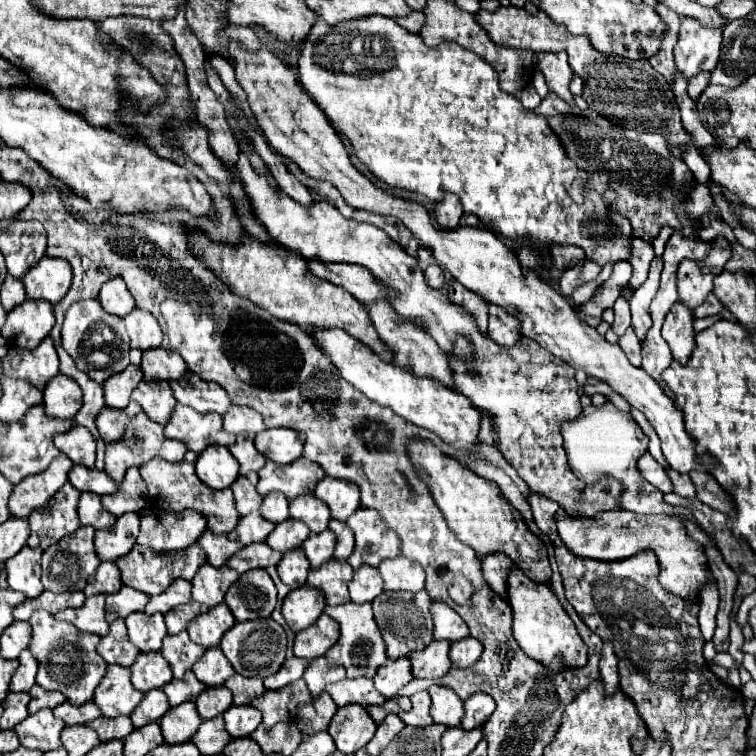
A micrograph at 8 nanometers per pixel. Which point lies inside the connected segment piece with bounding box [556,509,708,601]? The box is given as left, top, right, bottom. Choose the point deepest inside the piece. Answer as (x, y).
(613, 535)

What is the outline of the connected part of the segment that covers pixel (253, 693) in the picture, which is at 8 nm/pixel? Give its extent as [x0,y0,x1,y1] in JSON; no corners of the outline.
[224,673,264,705]

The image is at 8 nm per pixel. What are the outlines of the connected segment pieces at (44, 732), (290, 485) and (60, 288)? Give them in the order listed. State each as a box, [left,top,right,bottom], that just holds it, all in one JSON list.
[[16,711,64,751],[258,457,324,499],[22,257,72,305]]

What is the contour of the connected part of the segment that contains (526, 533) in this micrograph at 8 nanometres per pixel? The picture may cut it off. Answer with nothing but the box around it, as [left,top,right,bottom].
[408,439,552,585]

